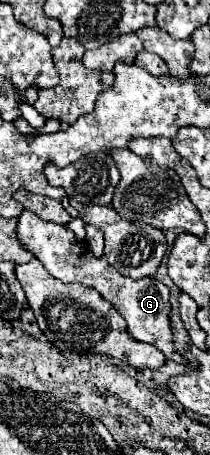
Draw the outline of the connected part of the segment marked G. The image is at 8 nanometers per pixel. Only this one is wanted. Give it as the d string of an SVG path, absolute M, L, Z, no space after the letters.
M24 210L18 220L18 238L22 240L24 248L34 252L34 256L44 264L44 268L62 282L80 282L84 286L90 286L102 294L104 300L108 300L126 320L128 332L132 338L156 346L166 358L182 362L182 354L174 348L174 330L170 322L170 288L154 278L142 278L132 280L128 276L116 274L112 266L108 266L106 258L94 258L86 244L76 244L74 234L60 224L44 222L36 214Z

